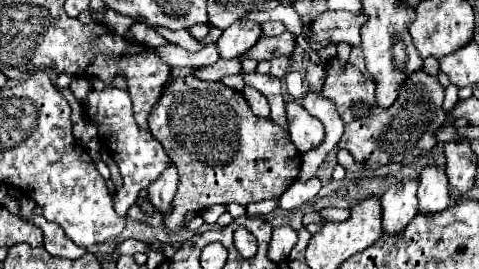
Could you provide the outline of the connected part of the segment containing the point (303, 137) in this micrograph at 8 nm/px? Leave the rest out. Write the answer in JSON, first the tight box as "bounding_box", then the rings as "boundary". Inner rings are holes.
{"bounding_box":[286,106,323,151],"boundary":[[[286,106],[289,135],[299,151],[309,151],[323,141],[323,123],[302,106]]]}

